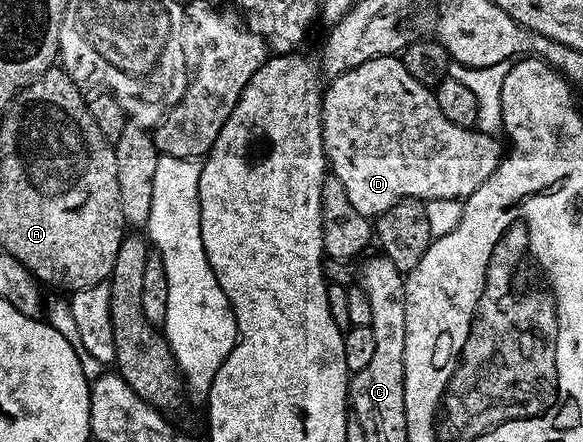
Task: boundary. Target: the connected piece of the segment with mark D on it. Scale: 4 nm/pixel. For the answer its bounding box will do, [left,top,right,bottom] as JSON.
[321,55,503,219]

